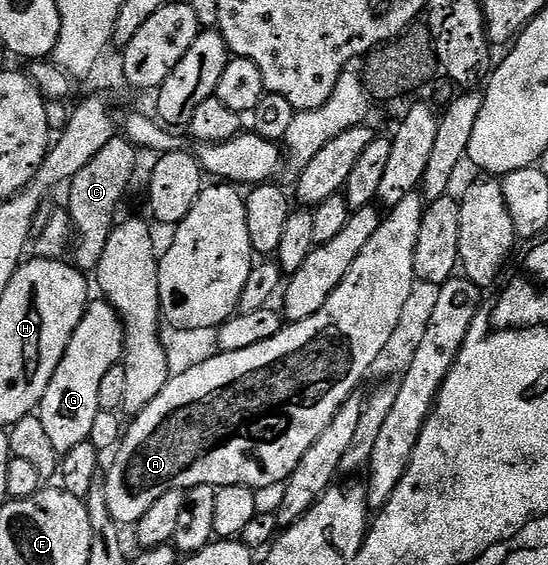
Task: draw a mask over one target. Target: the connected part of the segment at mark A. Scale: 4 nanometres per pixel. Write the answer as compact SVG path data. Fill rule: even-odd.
M417 192L408 194L399 205L393 206L383 216L376 235L372 235L372 239L368 239L368 247L364 247L364 251L360 251L356 263L352 263L348 275L344 275L340 287L336 287L336 291L332 291L328 303L324 303L324 307L320 307L320 311L316 311L316 315L303 321L291 321L283 324L282 330L276 335L272 335L272 339L264 339L264 343L252 343L252 347L244 347L244 351L228 351L227 353L219 351L206 363L192 367L184 374L171 376L164 391L160 391L160 395L156 395L156 399L152 399L152 403L148 403L138 412L131 420L134 421L131 425L129 422L128 428L113 454L114 462L111 463L110 470L105 470L108 511L112 511L112 519L118 522L119 526L133 526L146 514L148 507L152 507L152 503L156 503L156 499L160 499L160 495L173 489L188 491L197 485L215 487L247 485L250 489L255 490L260 487L272 487L272 483L285 483L288 480L296 463L300 463L300 459L304 459L304 451L308 451L308 447L312 447L312 443L316 443L316 439L320 439L320 435L324 435L324 427L328 427L328 423L332 423L336 411L340 411L340 407L349 399L351 393L359 388L358 384L365 379L366 372L377 363L378 356L385 351L386 344L393 339L394 332L397 331L398 324L401 323L402 316L406 313L406 304L409 303L410 296L414 293L414 285L416 286L414 260L416 259L416 245L420 239L423 212L424 201Z

